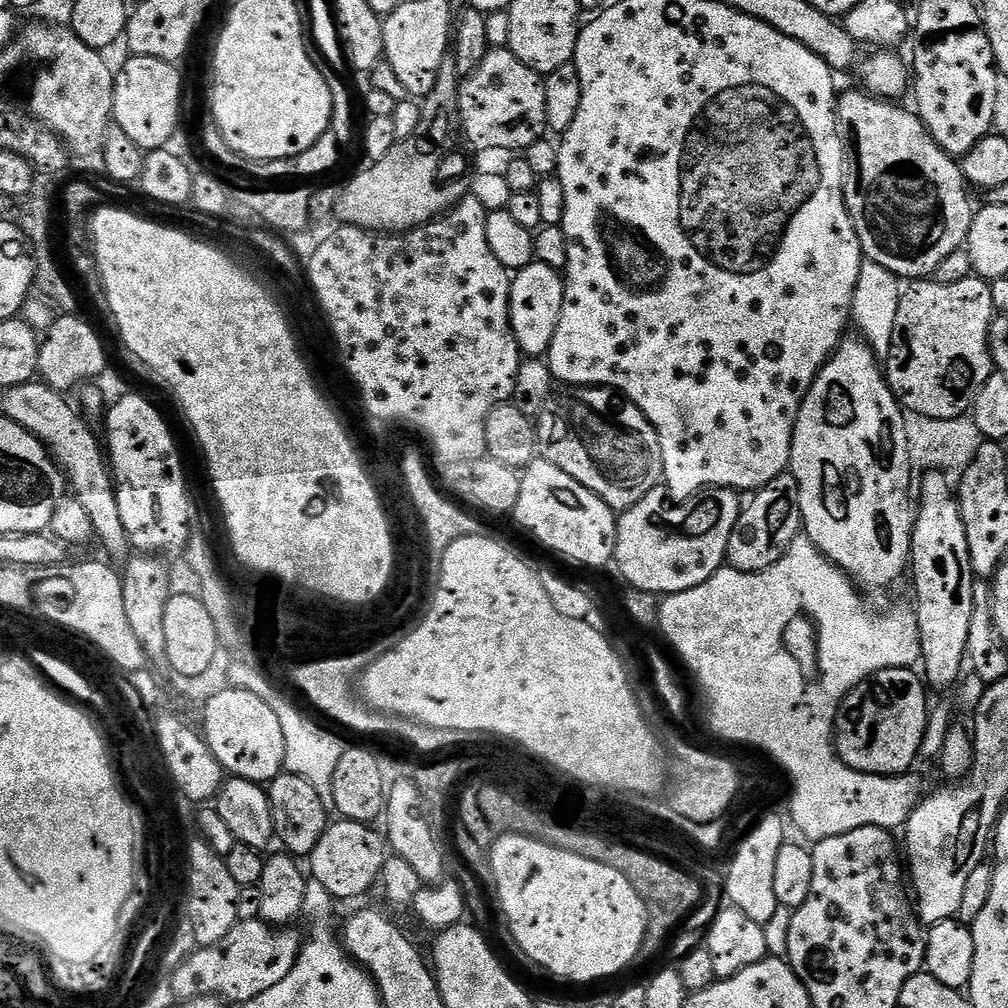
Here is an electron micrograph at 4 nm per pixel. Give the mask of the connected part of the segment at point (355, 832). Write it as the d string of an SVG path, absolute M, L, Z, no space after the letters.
M337 819L329 823L322 834L318 846L314 846L310 857L311 879L322 882L329 897L352 900L363 892L368 892L380 879L380 871L386 859L386 840L375 832L375 827L359 824L353 820Z

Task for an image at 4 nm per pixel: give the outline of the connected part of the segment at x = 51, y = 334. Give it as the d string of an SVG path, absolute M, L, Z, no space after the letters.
M60 314L52 321L52 325L43 333L36 367L39 379L49 384L54 390L65 394L71 388L95 381L109 367L108 356L104 353L104 344L100 336L83 320L80 314Z

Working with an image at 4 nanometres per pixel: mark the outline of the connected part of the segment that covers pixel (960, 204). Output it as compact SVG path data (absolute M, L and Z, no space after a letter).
M857 90L857 92L841 91L839 93L836 102L836 126L839 128L840 138L844 142L844 201L848 207L848 213L852 216L854 230L860 239L860 251L867 259L885 267L886 270L899 278L905 278L905 276L912 276L908 278L928 278L936 273L938 266L942 266L942 262L946 262L946 258L950 258L950 254L961 251L967 245L974 207L972 208L971 202L968 201L970 188L964 183L964 175L959 163L941 150L938 142L934 142L934 138L928 133L928 129L925 128L915 111L908 109L907 112L906 109L899 108L896 104L899 103L877 98L863 90Z

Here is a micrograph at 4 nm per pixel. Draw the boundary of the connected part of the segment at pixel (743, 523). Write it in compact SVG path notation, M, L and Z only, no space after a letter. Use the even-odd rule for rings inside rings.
M786 470L766 488L761 488L743 505L740 517L730 534L726 564L743 572L761 572L786 554L786 550L801 535L804 519L800 513L800 495L798 482ZM753 499L753 500L752 500Z

